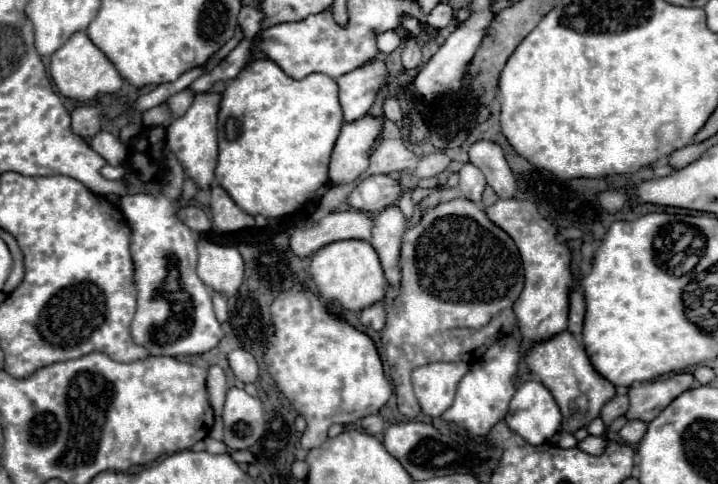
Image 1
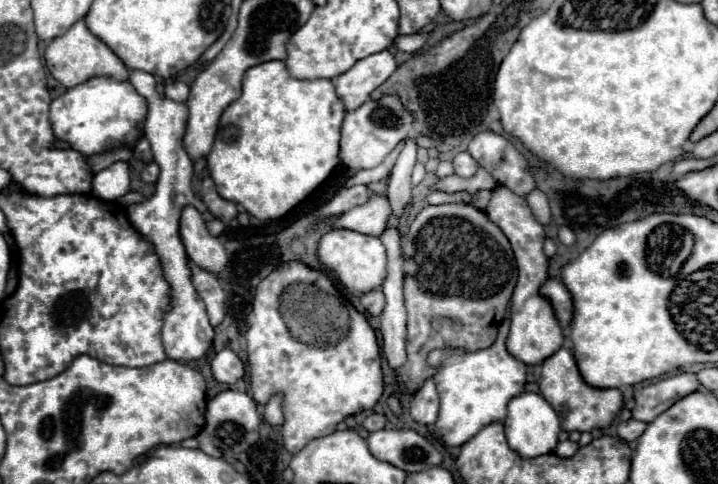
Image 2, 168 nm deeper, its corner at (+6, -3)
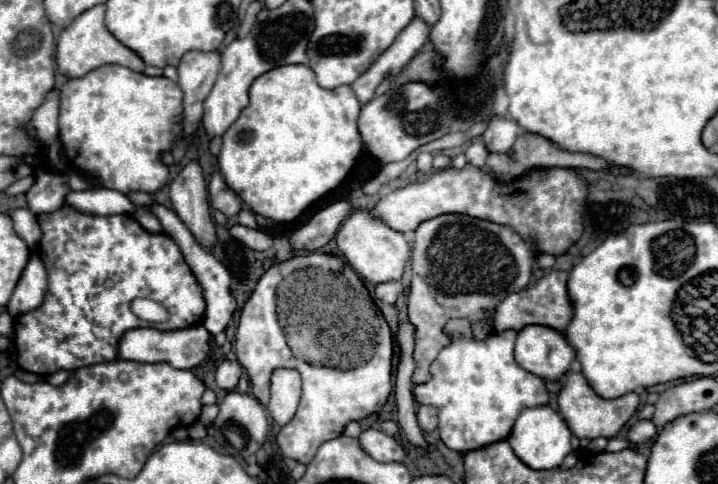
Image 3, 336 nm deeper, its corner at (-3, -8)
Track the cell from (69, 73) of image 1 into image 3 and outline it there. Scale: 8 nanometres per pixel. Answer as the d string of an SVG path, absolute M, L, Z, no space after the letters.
M97 5L93 9L83 11L69 27L63 29L59 41L57 41L57 69L61 75L65 75L67 79L79 79L81 75L87 75L89 71L103 67L107 63L117 63L123 67L129 67L131 71L141 73L145 69L145 63L137 57L137 53L133 53L131 49L127 49L125 45L121 45L105 27L103 23L103 15L105 15L105 5Z

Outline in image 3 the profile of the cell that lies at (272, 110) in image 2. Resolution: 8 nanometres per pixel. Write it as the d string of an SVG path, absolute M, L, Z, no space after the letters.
M281 65L267 71L253 81L249 99L251 103L223 135L221 153L217 157L219 169L229 189L255 213L277 223L287 223L297 219L313 201L333 191L353 167L361 153L361 137L357 131L361 103L349 85L341 85L339 91L321 89L307 65Z

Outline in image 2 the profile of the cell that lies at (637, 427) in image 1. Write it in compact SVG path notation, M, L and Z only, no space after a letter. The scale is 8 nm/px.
M628 420L628 422L620 422L618 424L618 436L626 442L632 442L632 440L638 440L642 436L642 432L646 430L646 424L640 422L640 420Z

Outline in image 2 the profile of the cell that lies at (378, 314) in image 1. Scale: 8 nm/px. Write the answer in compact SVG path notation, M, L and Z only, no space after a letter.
M370 290L360 296L360 302L362 302L362 308L370 316L378 316L384 308L384 294L382 294L382 290Z

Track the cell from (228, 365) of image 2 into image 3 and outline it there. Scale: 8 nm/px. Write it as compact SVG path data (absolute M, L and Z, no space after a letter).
M225 359L219 367L217 367L217 373L215 373L215 379L217 379L217 385L225 391L233 391L239 383L239 377L243 375L243 367L239 365L239 361L229 361Z

